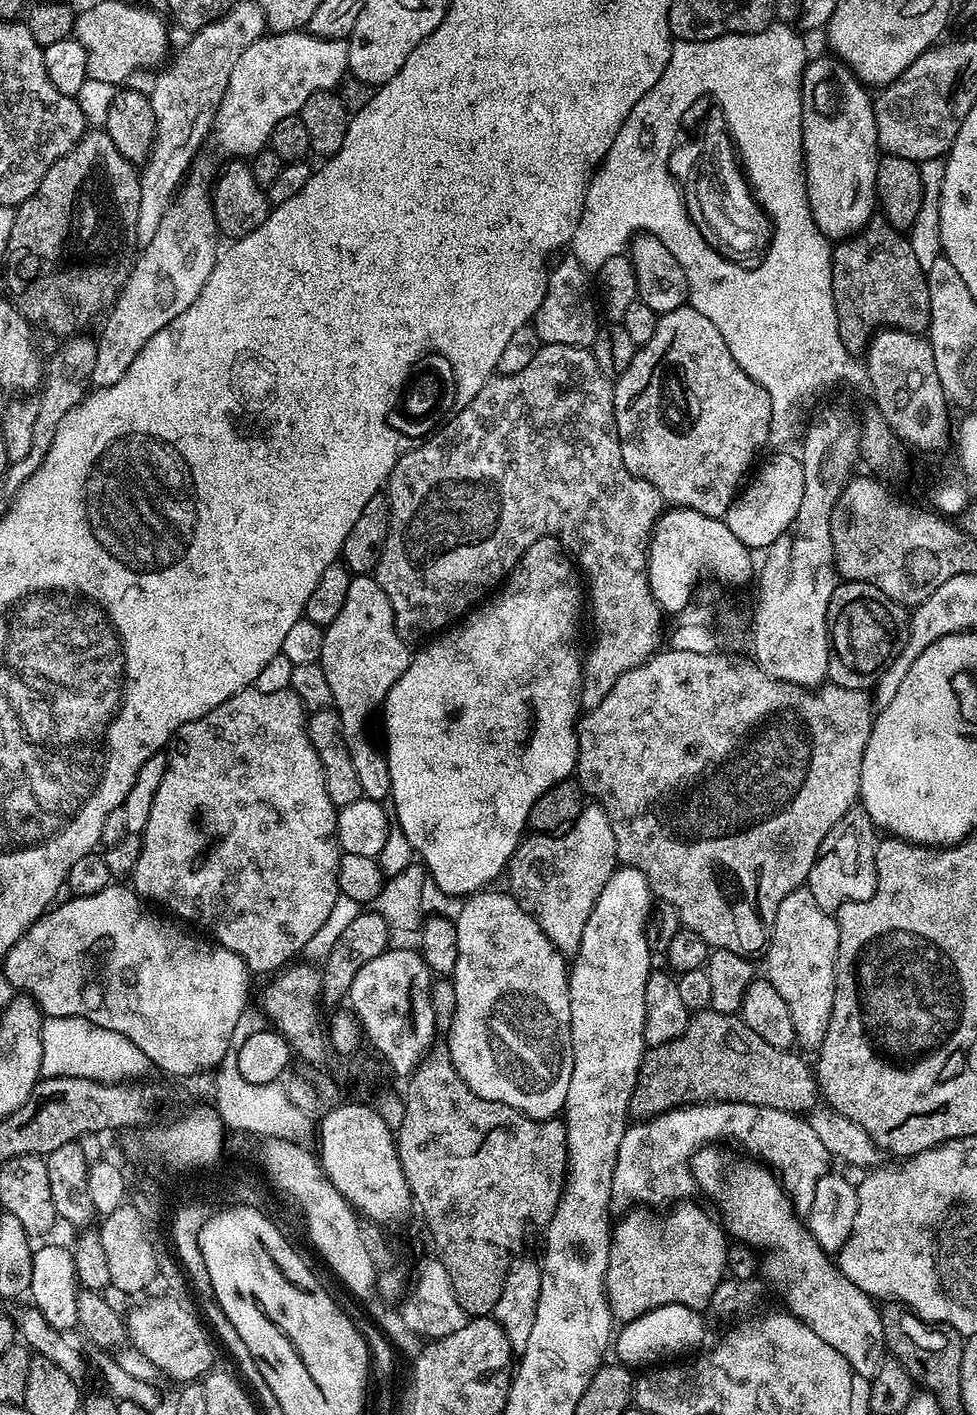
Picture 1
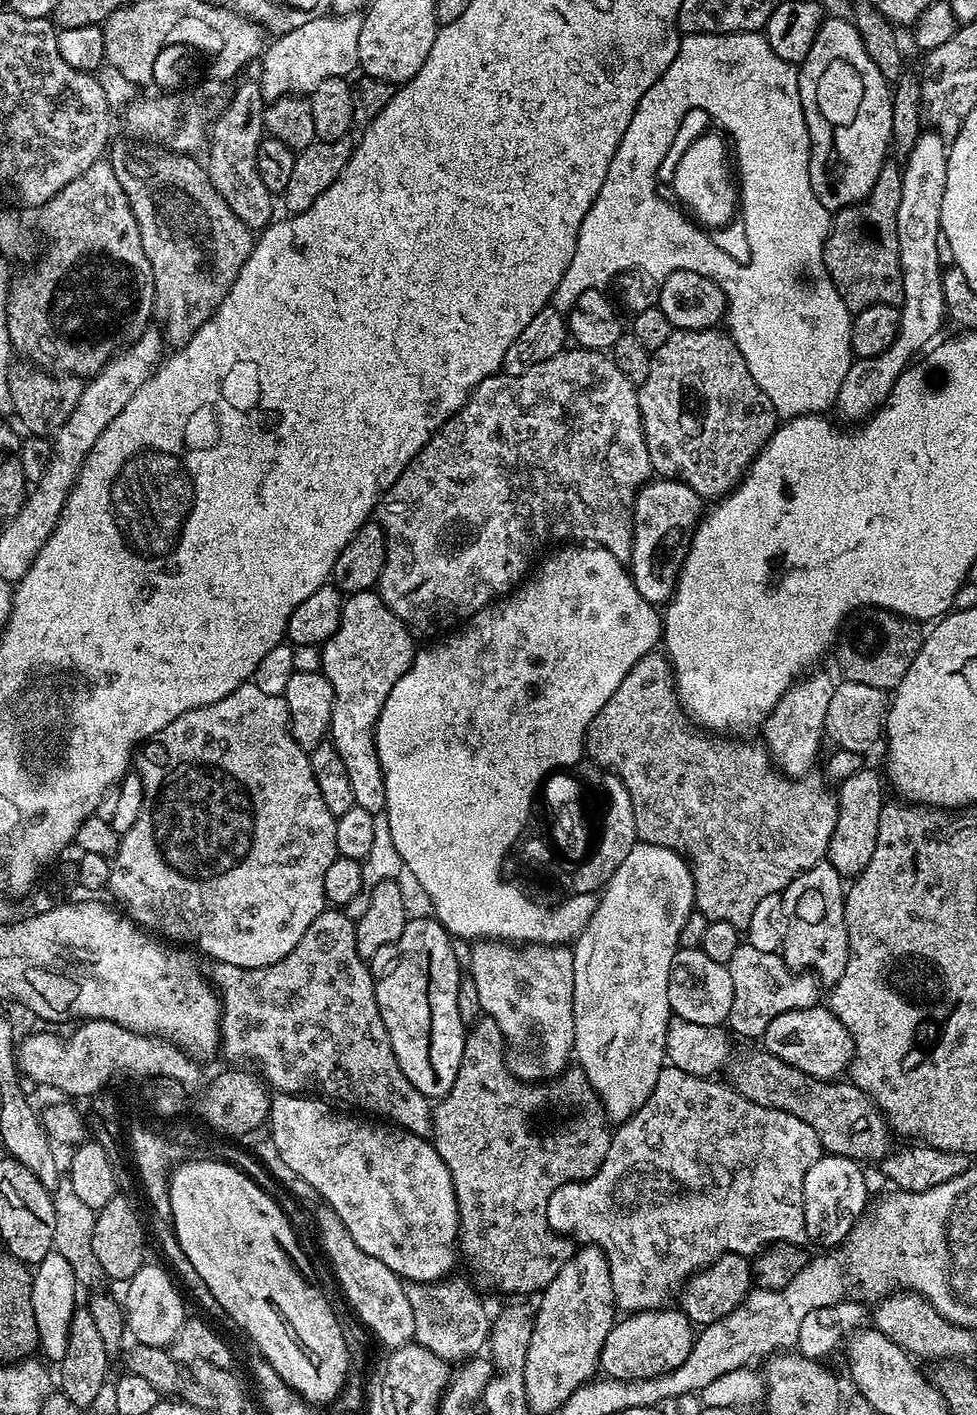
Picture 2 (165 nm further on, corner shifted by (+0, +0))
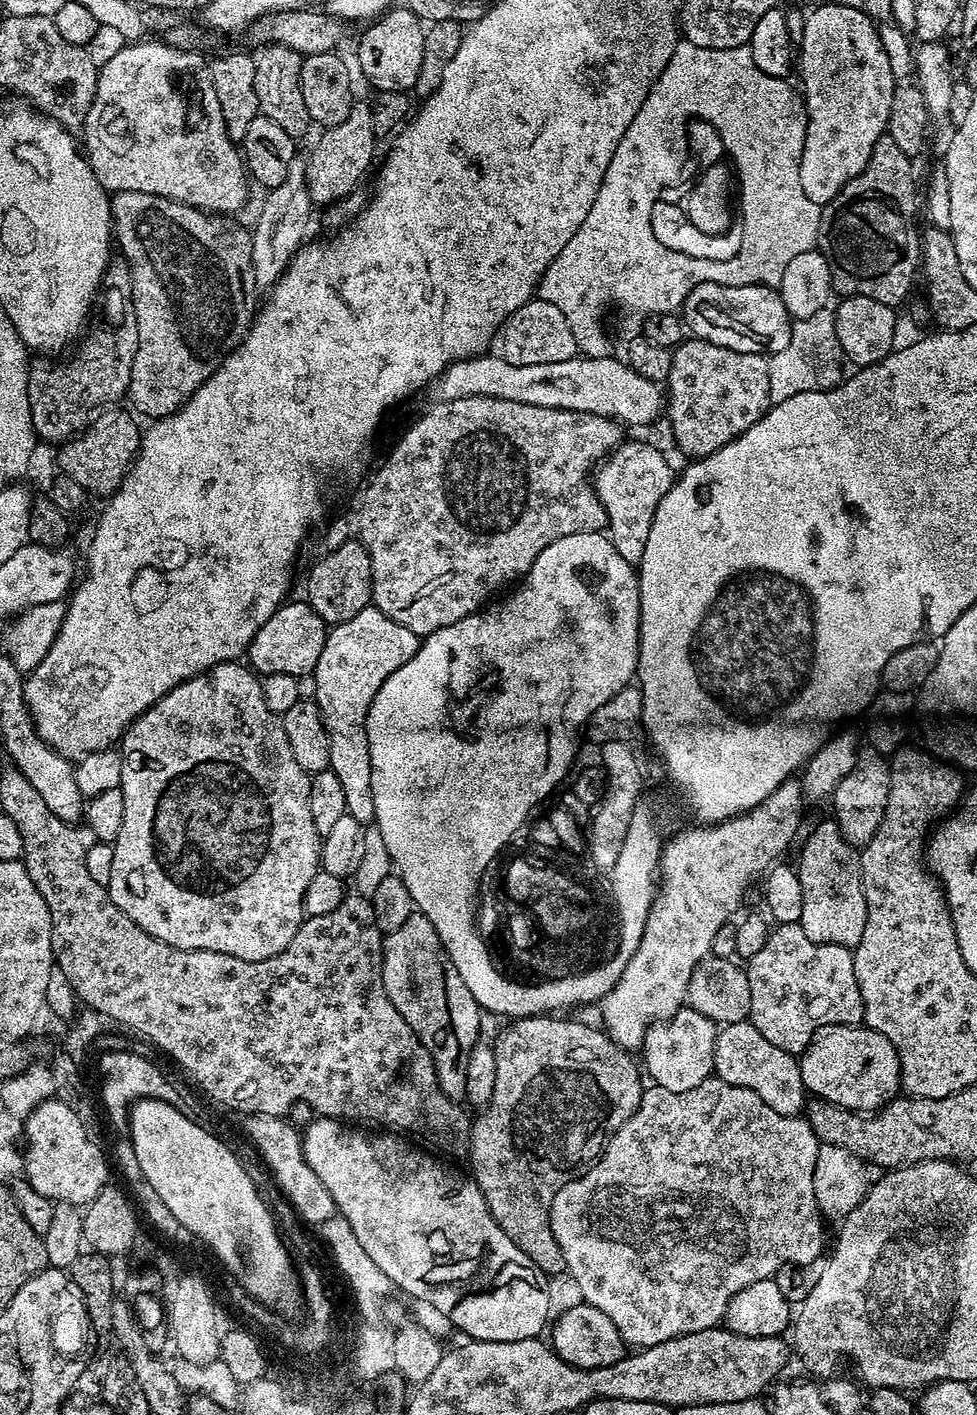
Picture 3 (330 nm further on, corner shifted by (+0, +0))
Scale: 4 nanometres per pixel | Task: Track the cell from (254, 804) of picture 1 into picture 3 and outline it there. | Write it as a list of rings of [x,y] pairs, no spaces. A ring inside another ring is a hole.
[[[240,662],[218,664],[211,669],[210,675],[201,674],[183,680],[174,686],[154,706],[124,729],[118,741],[121,758],[122,830],[112,844],[114,866],[107,884],[108,893],[122,910],[146,934],[166,942],[171,948],[182,950],[214,950],[218,954],[230,954],[246,962],[262,962],[262,958],[274,958],[290,946],[290,938],[298,934],[304,923],[304,894],[310,878],[321,871],[321,835],[316,831],[314,818],[310,818],[310,776],[294,762],[290,742],[286,742],[284,721],[266,706],[262,694],[261,677],[251,667]]]

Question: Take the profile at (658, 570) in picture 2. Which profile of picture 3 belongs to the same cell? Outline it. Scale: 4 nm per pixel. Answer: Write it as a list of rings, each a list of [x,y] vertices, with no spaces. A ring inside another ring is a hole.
[[[630,440],[621,443],[620,447],[595,469],[594,487],[596,497],[606,510],[608,539],[611,540],[614,550],[618,550],[622,558],[626,558],[626,562],[636,566],[642,558],[652,515],[666,490],[670,490],[674,471],[672,472],[671,466],[664,461],[663,454],[654,445]]]

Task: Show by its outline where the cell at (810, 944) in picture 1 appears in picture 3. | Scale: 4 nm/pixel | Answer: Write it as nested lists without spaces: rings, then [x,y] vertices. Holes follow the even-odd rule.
[[[828,818],[828,820],[822,821],[821,824],[809,834],[808,841],[805,842],[804,849],[800,852],[798,873],[802,886],[802,914],[799,926],[806,934],[806,938],[810,938],[815,944],[833,944],[834,946],[855,949],[856,944],[862,942],[862,930],[866,930],[866,898],[864,897],[864,887],[862,886],[862,878],[860,877],[860,854],[853,845],[846,842],[846,838],[842,838],[840,827],[836,824],[835,819]]]

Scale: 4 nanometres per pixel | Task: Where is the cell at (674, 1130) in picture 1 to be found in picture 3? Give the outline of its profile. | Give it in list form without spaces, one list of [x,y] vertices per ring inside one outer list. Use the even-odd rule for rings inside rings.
[[[715,1078],[699,1082],[692,1090],[681,1093],[657,1086],[645,1087],[634,1114],[630,1114],[628,1121],[608,1139],[608,1145],[599,1160],[584,1171],[583,1176],[562,1186],[552,1203],[552,1233],[562,1250],[567,1275],[572,1275],[577,1290],[584,1295],[581,1296],[583,1303],[602,1310],[602,1314],[614,1322],[625,1345],[643,1350],[658,1346],[658,1342],[670,1342],[670,1338],[717,1327],[723,1321],[734,1296],[748,1286],[773,1279],[779,1268],[787,1268],[789,1264],[809,1264],[821,1259],[825,1221],[814,1198],[814,1166],[818,1162],[820,1146],[821,1142],[807,1119],[770,1110],[770,1106],[766,1106],[766,1102],[762,1102],[754,1090],[746,1090]]]

